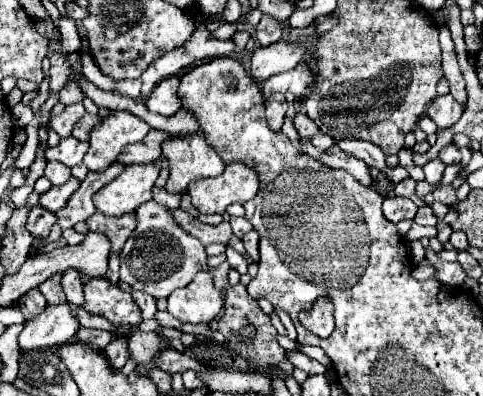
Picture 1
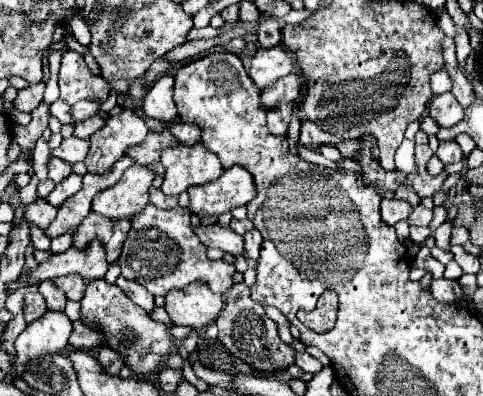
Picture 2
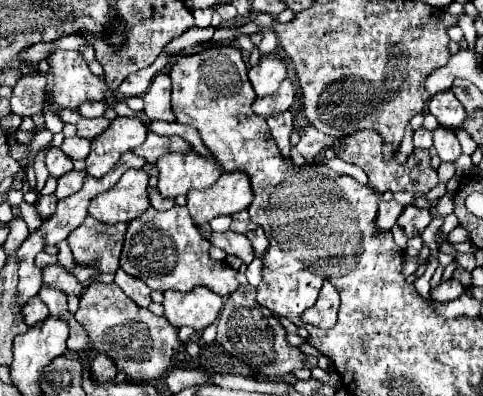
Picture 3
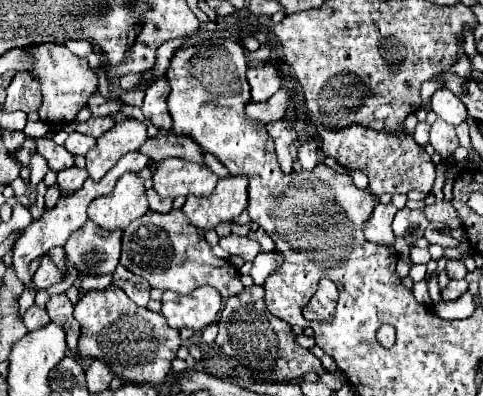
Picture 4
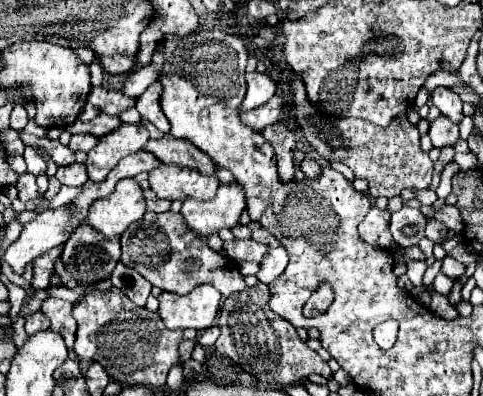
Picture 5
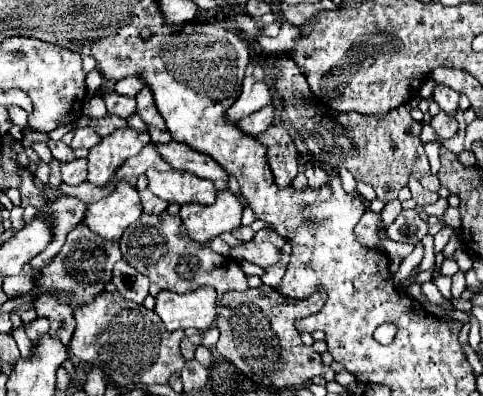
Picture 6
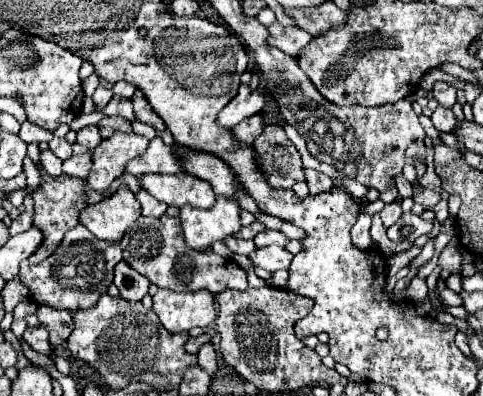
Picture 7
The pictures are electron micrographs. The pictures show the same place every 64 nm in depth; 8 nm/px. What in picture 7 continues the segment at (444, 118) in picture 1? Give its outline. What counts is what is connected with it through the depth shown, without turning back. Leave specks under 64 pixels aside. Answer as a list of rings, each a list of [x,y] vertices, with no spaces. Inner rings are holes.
[[[436,82],[432,88],[432,96],[444,108],[452,108],[456,104],[456,88],[446,82]]]

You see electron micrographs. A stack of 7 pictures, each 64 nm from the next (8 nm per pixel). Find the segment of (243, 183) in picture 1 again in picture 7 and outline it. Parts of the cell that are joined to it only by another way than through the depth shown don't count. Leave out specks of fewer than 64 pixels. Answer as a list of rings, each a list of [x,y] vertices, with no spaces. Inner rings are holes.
[[[218,196],[216,204],[208,210],[184,206],[180,220],[188,246],[196,250],[208,250],[214,240],[224,240],[242,228],[238,202],[224,196]]]

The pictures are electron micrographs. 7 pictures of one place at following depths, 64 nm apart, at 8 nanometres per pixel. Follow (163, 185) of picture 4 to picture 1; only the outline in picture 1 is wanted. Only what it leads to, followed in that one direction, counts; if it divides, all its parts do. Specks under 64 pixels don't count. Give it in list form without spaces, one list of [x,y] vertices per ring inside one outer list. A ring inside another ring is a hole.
[[[202,132],[186,136],[170,136],[162,144],[162,152],[168,156],[170,178],[168,192],[182,192],[190,182],[218,176],[224,170],[224,162],[218,152],[206,142]]]

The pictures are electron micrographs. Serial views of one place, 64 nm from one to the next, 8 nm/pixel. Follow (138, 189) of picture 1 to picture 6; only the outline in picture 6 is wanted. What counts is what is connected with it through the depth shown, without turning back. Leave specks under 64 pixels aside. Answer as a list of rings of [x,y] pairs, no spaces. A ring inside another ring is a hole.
[[[126,180],[118,182],[114,192],[88,206],[84,222],[92,232],[106,240],[120,240],[122,232],[140,218],[142,204],[138,190]]]

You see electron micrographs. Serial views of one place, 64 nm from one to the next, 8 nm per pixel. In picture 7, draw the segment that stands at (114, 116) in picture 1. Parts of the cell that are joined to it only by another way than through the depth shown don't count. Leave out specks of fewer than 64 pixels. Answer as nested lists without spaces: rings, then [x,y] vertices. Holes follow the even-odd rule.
[[[114,132],[110,138],[102,140],[96,148],[92,148],[92,170],[88,176],[88,184],[104,192],[126,168],[132,158],[138,158],[148,148],[148,138],[138,134]]]

